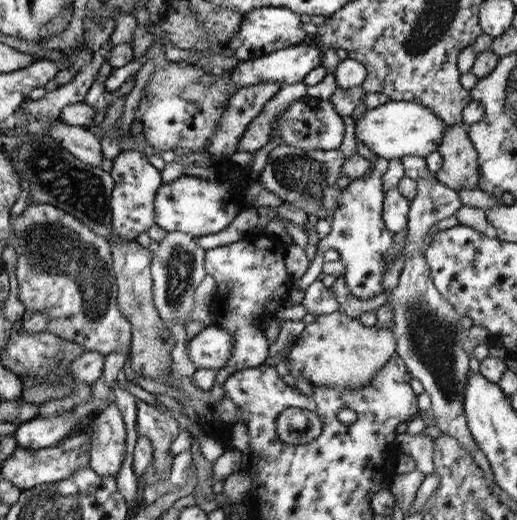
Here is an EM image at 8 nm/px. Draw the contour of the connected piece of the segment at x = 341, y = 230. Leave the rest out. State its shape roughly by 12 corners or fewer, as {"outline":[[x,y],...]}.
{"outline":[[376,155],[365,177],[339,192],[330,233],[301,278],[317,276],[323,252],[336,250],[348,291],[358,299],[384,292],[385,229]]}

